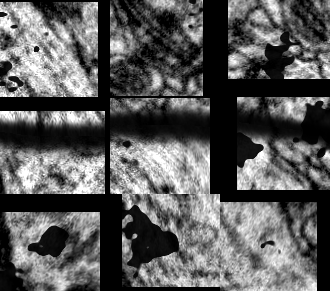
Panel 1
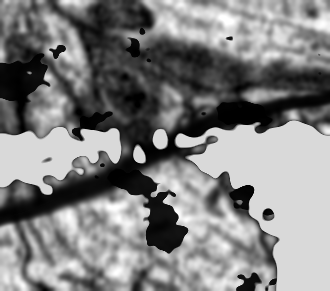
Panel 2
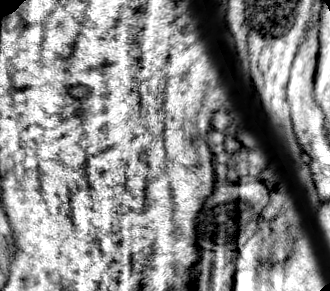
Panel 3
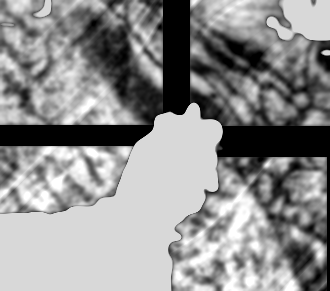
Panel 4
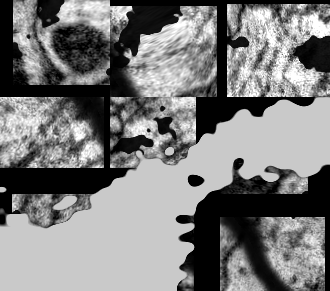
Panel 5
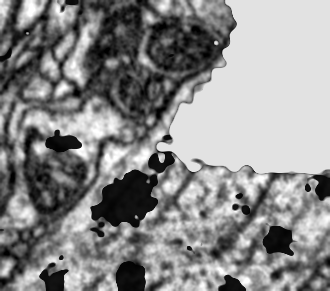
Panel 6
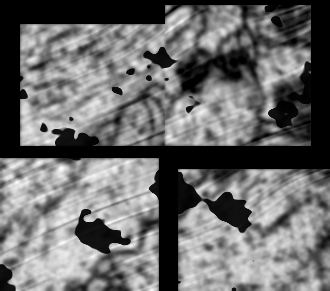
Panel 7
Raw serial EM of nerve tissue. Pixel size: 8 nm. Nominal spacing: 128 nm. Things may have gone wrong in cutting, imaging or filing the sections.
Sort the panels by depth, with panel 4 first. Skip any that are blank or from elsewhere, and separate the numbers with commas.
4, 7, 1, 5, 6, 3, 2

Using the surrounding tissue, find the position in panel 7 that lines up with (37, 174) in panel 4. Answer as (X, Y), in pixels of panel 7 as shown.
(218, 277)

